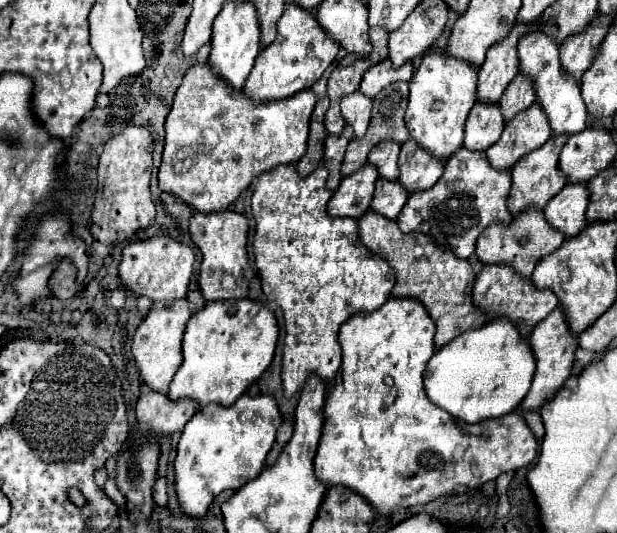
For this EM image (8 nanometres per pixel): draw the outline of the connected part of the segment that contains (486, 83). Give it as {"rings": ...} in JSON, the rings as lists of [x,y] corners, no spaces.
{"rings":[[[516,24],[510,36],[494,44],[488,54],[486,62],[478,70],[478,100],[482,104],[496,104],[506,90],[506,86],[518,74],[518,54],[516,42],[522,34],[534,30],[532,26]]]}

